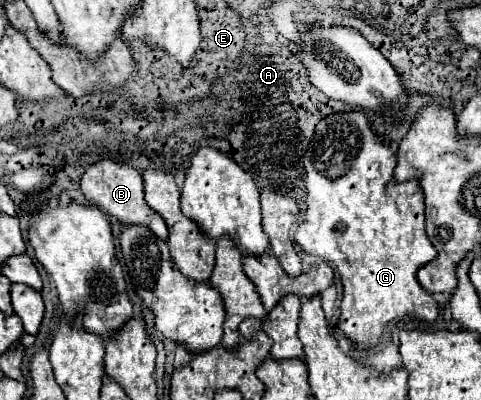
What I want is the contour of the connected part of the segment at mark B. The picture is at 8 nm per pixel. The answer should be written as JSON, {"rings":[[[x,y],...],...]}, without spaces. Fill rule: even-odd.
{"rings":[[[102,159],[82,175],[80,189],[92,205],[102,209],[106,215],[116,217],[120,223],[124,223],[124,225],[144,225],[158,239],[162,239],[162,241],[168,239],[168,227],[166,227],[164,219],[160,219],[160,215],[156,215],[156,211],[152,211],[144,201],[144,181],[142,181],[142,173],[138,173],[136,169],[132,169],[128,165],[114,163],[112,159]]]}

